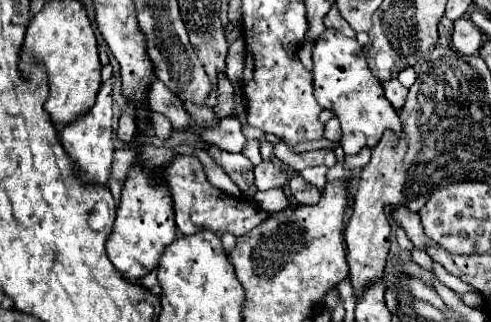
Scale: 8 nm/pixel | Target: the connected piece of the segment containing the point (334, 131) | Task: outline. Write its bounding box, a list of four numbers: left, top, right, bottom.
[324,118,342,142]

